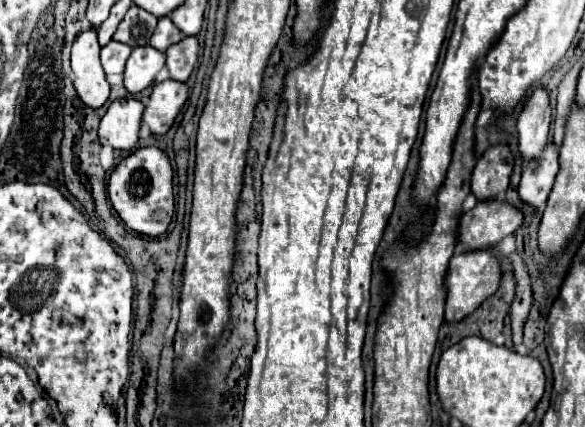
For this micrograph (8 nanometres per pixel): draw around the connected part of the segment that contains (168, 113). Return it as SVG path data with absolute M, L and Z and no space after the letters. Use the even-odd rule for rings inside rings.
M172 79L156 83L150 93L150 101L144 109L142 123L148 125L148 129L154 135L168 133L176 115L182 111L186 99L188 99L188 87L184 83L176 83Z

